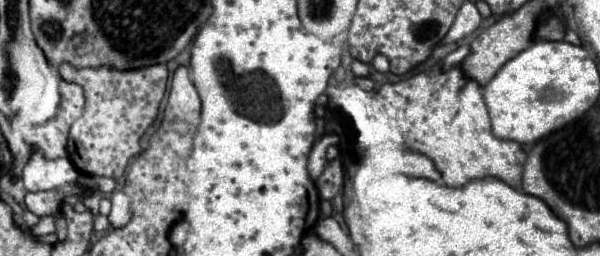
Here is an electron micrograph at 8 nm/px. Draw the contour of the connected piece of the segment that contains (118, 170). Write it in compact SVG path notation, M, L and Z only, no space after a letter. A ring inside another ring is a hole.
M61 64L59 74L63 80L79 84L85 92L83 114L73 122L69 132L77 150L75 166L83 174L109 176L113 180L121 178L129 158L141 152L139 140L157 116L167 86L167 66L155 64L141 70L119 72L107 66L77 70L69 64Z

